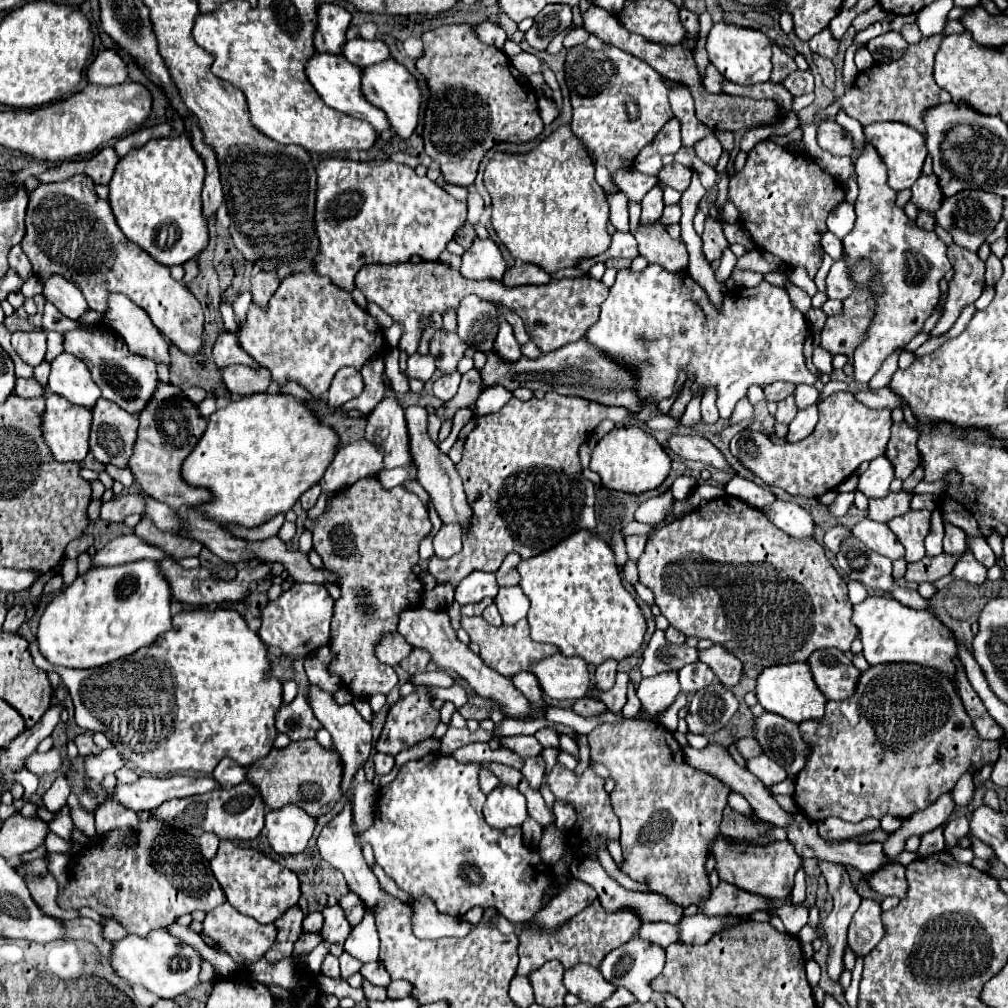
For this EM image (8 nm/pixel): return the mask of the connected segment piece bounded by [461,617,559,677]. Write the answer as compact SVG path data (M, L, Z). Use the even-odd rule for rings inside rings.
M463 617L461 619L461 627L469 633L471 641L475 641L479 645L479 655L485 661L485 665L489 665L491 669L499 671L505 677L513 677L519 671L527 671L529 663L539 663L541 659L547 659L549 655L559 653L557 647L547 645L547 643L537 643L531 639L529 635L529 623L527 619L523 619L517 625L501 625L501 627L493 627L489 623L485 623L483 617Z

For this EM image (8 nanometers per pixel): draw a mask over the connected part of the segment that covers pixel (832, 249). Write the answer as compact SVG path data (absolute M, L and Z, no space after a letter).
M825 233L825 237L821 239L821 245L823 245L823 249L825 249L825 253L831 257L831 259L841 259L841 255L843 255L843 245L841 245L841 241L833 235L833 233Z

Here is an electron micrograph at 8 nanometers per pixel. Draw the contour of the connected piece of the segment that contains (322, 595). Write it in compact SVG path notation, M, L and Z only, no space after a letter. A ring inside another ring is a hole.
M295 583L261 611L259 637L267 647L281 649L283 655L305 657L329 643L329 623L333 615L333 597L323 585Z

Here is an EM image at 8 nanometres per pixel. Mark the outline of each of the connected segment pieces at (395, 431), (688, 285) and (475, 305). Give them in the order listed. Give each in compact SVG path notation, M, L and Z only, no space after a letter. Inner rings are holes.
M385 377L387 391L383 401L371 411L371 421L367 421L365 439L383 451L383 467L411 467L413 457L409 451L409 433L403 417L403 409L397 403L395 393Z
M647 265L639 273L629 269L621 269L617 273L617 279L609 289L609 297L601 305L601 317L593 327L589 327L585 341L593 343L593 347L607 353L617 365L625 367L631 375L637 377L635 393L641 401L657 405L671 395L681 397L685 387L675 387L675 381L679 371L685 371L687 379L695 377L689 389L693 397L697 393L703 395L707 389L715 387L719 415L727 419L735 403L747 395L751 385L767 387L777 381L793 385L817 383L819 375L809 371L805 365L803 343L807 333L809 325L803 313L793 307L787 291L767 281L761 281L757 287L733 287L723 295L721 307L715 307L707 291L687 271L669 273L659 265Z
M469 295L461 301L457 309L457 335L461 341L475 349L475 351L491 351L497 331L499 331L499 317L497 307L477 295Z

